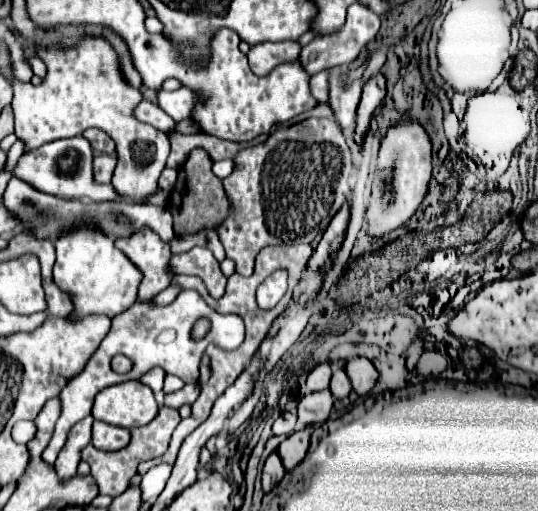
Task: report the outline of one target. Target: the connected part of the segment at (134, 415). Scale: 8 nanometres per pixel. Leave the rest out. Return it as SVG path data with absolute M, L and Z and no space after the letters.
M138 380L108 386L100 394L96 394L92 406L94 420L122 428L144 426L154 420L156 412L158 404L152 390L148 390L148 386Z

